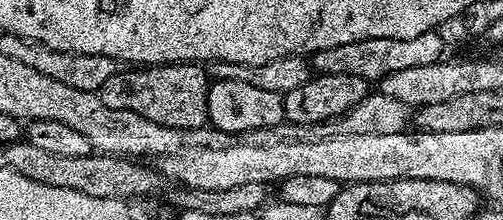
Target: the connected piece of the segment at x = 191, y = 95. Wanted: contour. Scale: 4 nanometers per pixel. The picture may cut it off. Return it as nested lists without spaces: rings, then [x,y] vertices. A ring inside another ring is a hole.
[[[201,63],[156,64],[130,66],[119,70],[99,88],[98,97],[108,110],[128,110],[168,128],[200,128],[207,123],[207,96],[211,81]],[[127,71],[127,72],[126,72]]]

